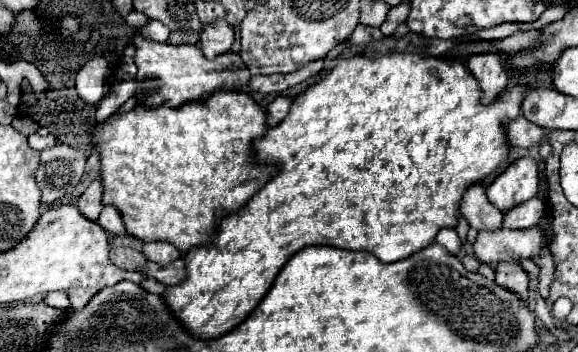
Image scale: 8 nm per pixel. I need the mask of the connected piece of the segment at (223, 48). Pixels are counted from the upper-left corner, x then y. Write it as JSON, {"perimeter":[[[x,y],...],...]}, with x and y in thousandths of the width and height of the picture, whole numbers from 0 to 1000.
{"perimeter":[[[374,60],[353,71],[353,88],[346,99],[346,134],[356,168],[370,168],[384,151],[394,151],[401,122],[405,122],[405,82],[394,65]]]}

